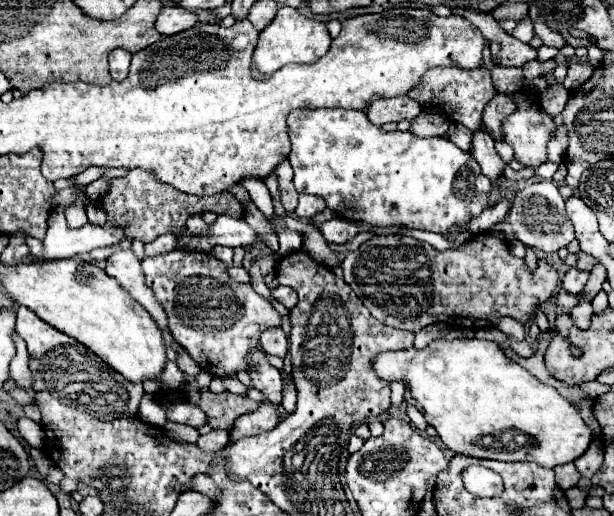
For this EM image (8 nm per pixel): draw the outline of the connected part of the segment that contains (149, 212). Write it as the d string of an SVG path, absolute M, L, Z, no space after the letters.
M140 168L130 170L128 176L116 178L110 184L108 194L102 198L100 206L104 208L110 222L116 222L120 226L126 226L126 232L140 242L152 242L160 234L180 232L186 228L186 220L194 214L202 212L216 212L216 214L228 214L228 216L244 216L244 206L230 194L220 192L216 196L204 198L204 196L192 196L184 194L170 184L160 184L152 172L144 172Z

